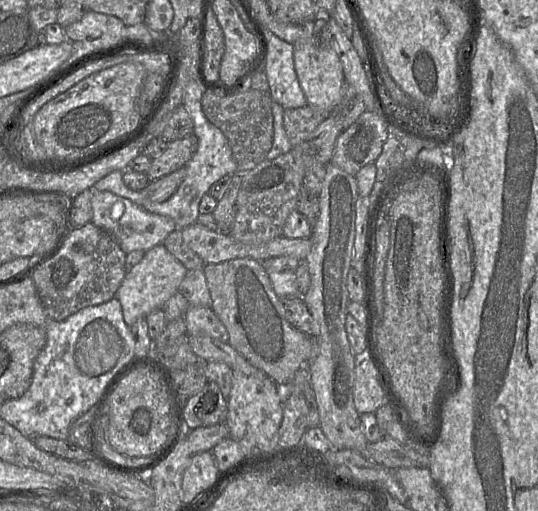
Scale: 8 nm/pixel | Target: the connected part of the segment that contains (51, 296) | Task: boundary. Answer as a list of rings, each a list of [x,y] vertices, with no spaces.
[[[93,223],[76,227],[58,254],[32,276],[48,320],[61,322],[83,308],[101,305],[115,298],[126,275],[126,256],[118,241]]]

